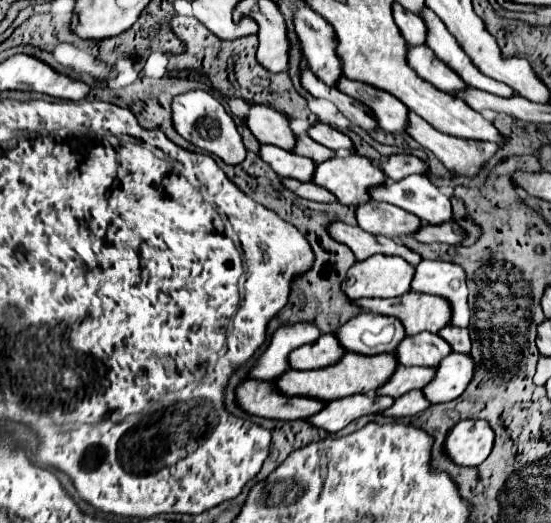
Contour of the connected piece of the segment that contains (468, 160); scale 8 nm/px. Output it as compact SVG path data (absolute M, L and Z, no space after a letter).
M409 110L407 134L417 140L421 146L429 148L445 166L455 174L475 176L479 168L497 152L497 144L485 140L463 140L455 136L447 136L435 130L429 122L425 122L419 114Z

